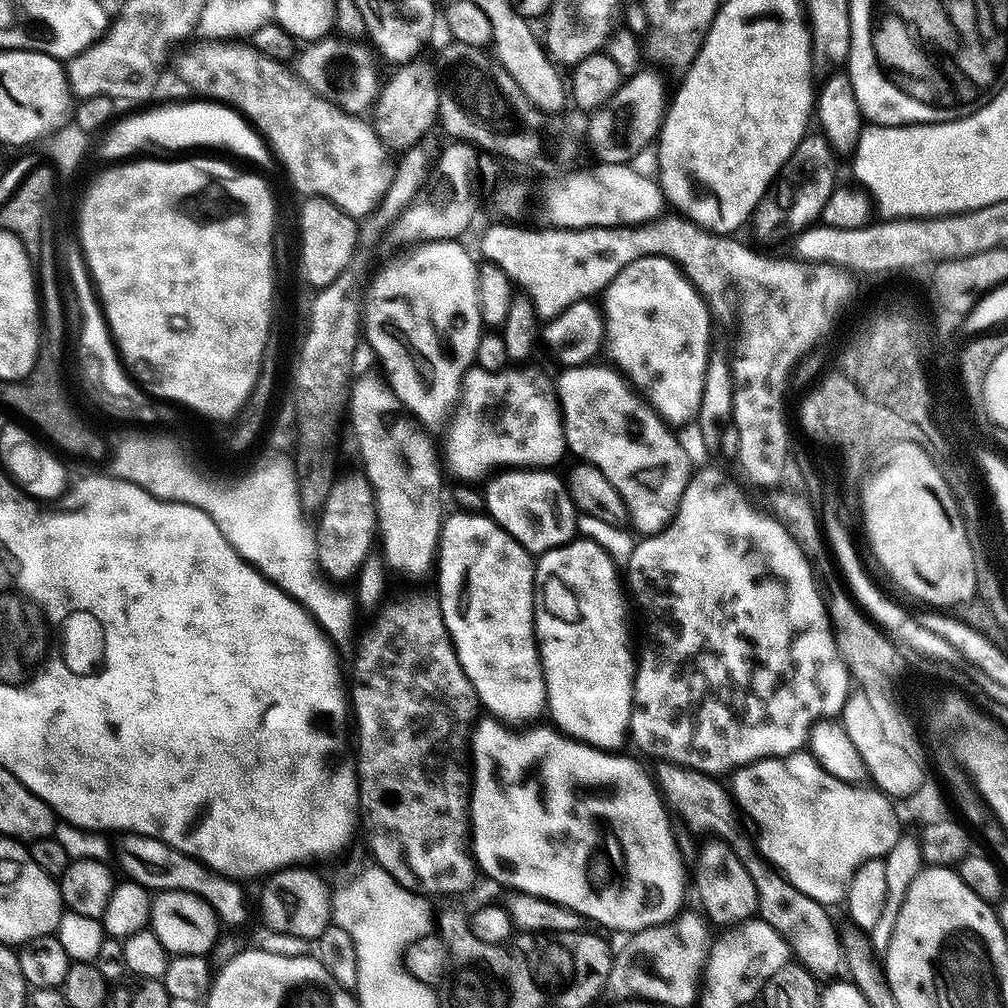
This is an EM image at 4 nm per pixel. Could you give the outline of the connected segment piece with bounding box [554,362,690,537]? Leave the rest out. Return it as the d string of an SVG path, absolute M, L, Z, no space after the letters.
M598 363L565 367L556 384L554 380L554 399L564 429L564 443L571 455L573 452L587 467L600 470L606 482L610 482L610 486L622 494L631 527L636 527L641 537L653 536L672 521L672 515L678 510L690 479L688 452L676 441L676 436L672 433L675 431L615 367Z

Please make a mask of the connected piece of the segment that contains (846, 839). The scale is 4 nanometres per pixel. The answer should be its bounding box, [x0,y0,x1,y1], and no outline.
[730,750,889,906]

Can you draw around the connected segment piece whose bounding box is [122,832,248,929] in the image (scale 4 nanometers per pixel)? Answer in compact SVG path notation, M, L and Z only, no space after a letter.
M133 832L123 833L124 866L128 870L127 877L138 882L143 888L153 893L182 890L202 898L214 910L217 920L225 929L240 928L248 920L248 896L244 893L243 883L233 877L223 876L212 868L207 868L201 860L190 854L182 854L182 850L174 850L174 846L166 846L158 838L150 838Z

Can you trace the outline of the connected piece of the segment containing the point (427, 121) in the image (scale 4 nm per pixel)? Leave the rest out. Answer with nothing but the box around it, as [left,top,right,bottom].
[370,58,441,154]

